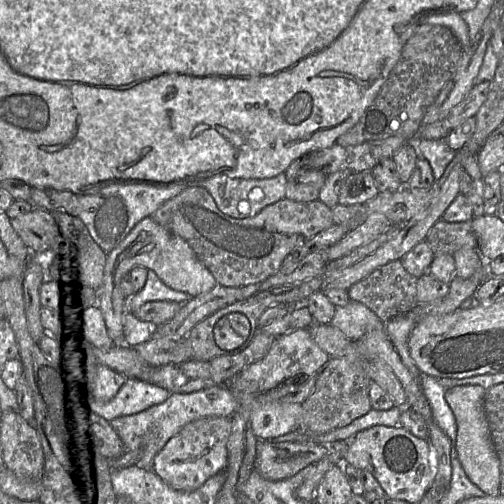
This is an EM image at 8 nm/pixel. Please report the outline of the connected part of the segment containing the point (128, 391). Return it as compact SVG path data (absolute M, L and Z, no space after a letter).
M126 379L118 393L108 401L95 401L90 396L81 399L84 405L96 416L111 421L130 416L163 403L171 393L164 388L139 379Z

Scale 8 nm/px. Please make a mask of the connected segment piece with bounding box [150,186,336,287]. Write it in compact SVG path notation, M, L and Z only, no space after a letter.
M188 186L179 195L163 203L150 217L186 241L200 262L212 273L217 284L225 287L255 284L276 274L292 250L336 224L332 210L323 202L296 202L286 198L266 206L254 217L232 218L221 212L210 193L199 186Z

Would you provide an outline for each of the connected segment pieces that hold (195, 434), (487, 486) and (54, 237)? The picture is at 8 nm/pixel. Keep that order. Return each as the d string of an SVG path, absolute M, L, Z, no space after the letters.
M231 416L203 418L188 423L155 455L152 470L175 490L193 491L199 488L209 478L226 470L231 428Z
M479 385L456 386L446 390L445 400L455 416L457 424L455 448L466 475L486 496L497 497L500 495L500 461L484 411L486 391Z
M40 208L11 219L11 225L32 255L43 254L62 238L52 214Z

